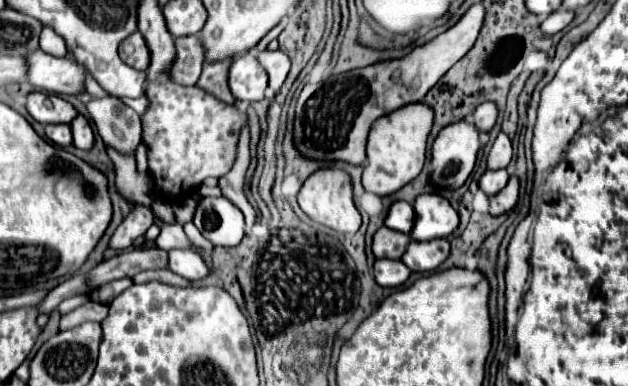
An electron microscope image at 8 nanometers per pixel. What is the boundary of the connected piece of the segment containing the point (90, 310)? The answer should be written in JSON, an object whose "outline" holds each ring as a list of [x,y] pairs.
{"outline":[[[87,302],[85,306],[65,314],[61,318],[61,330],[71,330],[79,324],[85,324],[85,322],[101,322],[103,318],[107,318],[107,312],[109,312],[109,306],[107,304],[99,304],[99,302]]]}

